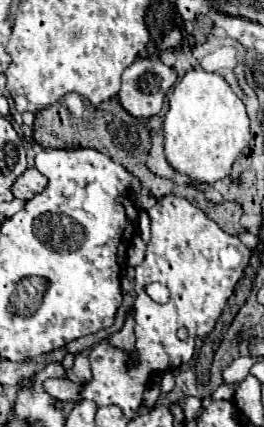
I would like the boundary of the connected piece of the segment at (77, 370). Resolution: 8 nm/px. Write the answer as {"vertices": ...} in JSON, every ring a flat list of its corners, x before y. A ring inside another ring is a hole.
{"vertices":[[78,354,76,360,74,360,74,366,70,370,66,370,66,378,72,380,72,382,88,382,90,380,90,368,88,368,88,362,84,362,84,358]]}

